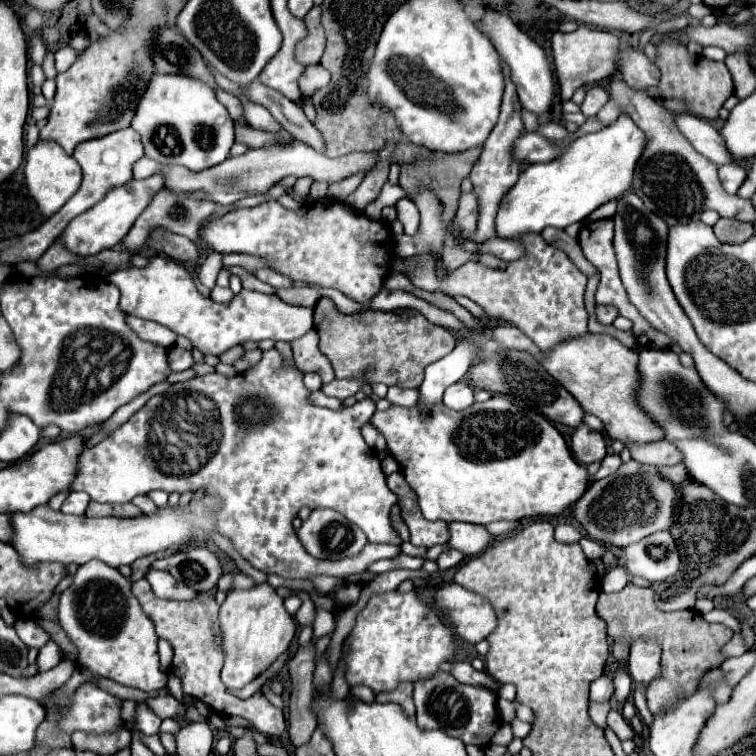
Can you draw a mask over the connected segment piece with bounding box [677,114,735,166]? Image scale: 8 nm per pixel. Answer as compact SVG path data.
M685 114L685 116L677 116L677 126L681 134L695 146L695 150L703 154L707 160L711 160L713 164L723 166L735 162L731 160L731 154L727 154L719 130L715 130L707 120Z

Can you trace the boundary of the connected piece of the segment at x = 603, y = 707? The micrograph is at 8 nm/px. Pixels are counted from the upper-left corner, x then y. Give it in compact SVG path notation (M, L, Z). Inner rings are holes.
M589 702L589 716L591 720L599 726L599 728L605 728L607 726L607 712L611 710L609 704L595 704L595 702Z

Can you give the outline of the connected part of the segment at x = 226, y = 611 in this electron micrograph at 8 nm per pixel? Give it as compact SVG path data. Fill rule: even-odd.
M269 584L229 592L219 608L219 626L225 650L221 680L229 690L241 690L261 676L289 648L297 628L293 616L283 606L283 598Z

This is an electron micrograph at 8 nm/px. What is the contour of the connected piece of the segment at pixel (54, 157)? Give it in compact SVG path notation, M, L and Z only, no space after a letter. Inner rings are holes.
M39 140L33 148L27 150L25 156L25 180L29 194L39 204L39 210L45 216L53 216L81 186L81 168L73 156L63 154L63 148L57 142Z

